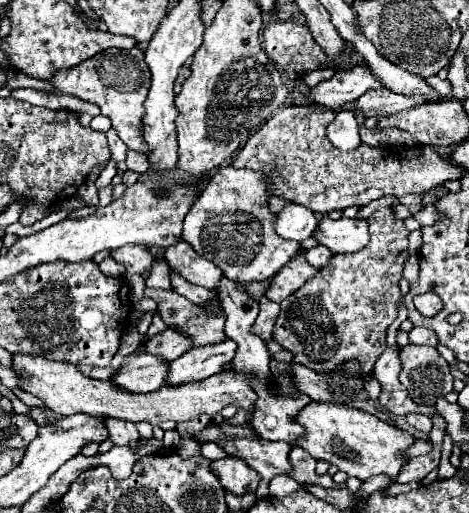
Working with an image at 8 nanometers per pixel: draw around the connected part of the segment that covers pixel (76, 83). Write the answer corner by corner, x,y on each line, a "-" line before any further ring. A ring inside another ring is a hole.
138,47
132,49
106,49
86,61
82,65
60,69
48,81
52,85
54,95
74,95
82,101
96,103
102,109
102,115
110,117
112,127
118,131
118,137
136,151
148,153
142,141
142,115
144,115
144,99
150,87
150,71
144,61
144,51

